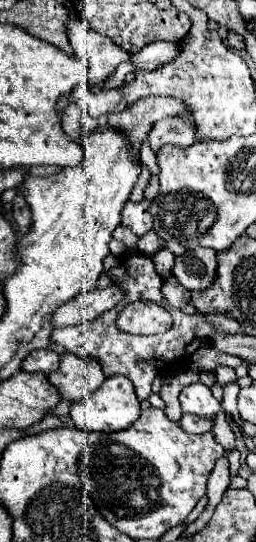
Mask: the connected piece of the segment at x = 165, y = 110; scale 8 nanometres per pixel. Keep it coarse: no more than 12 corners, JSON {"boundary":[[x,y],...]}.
{"boundary":[[173,97],[139,99],[109,125],[137,151],[153,123],[189,119],[185,103]]}

